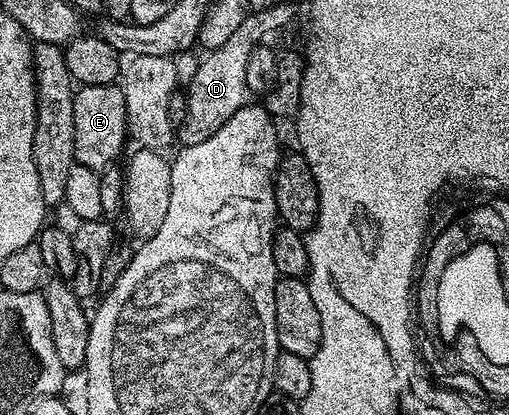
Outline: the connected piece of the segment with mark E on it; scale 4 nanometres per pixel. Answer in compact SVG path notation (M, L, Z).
M118 84L79 85L74 90L73 105L73 147L78 164L96 171L114 166L119 160L123 144L128 144L127 112L125 95Z

